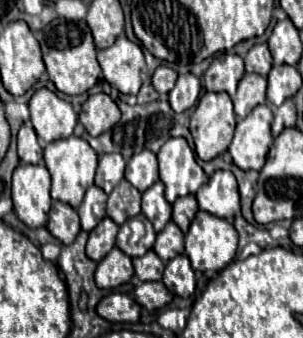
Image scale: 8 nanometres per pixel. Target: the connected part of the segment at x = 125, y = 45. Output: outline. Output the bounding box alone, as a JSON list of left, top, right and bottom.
[97,33,147,95]

